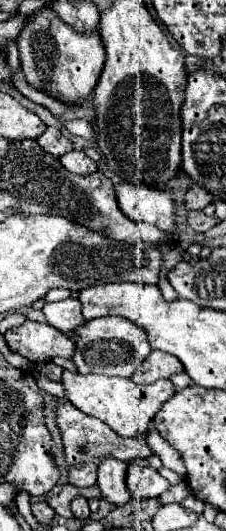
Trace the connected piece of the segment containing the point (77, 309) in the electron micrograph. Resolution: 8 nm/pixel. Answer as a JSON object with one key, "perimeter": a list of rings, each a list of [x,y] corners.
{"perimeter":[[[66,298],[62,302],[46,302],[46,306],[42,308],[48,324],[52,324],[54,328],[62,330],[62,332],[72,332],[76,330],[80,324],[84,324],[84,316],[82,316],[82,304],[78,298]]]}

